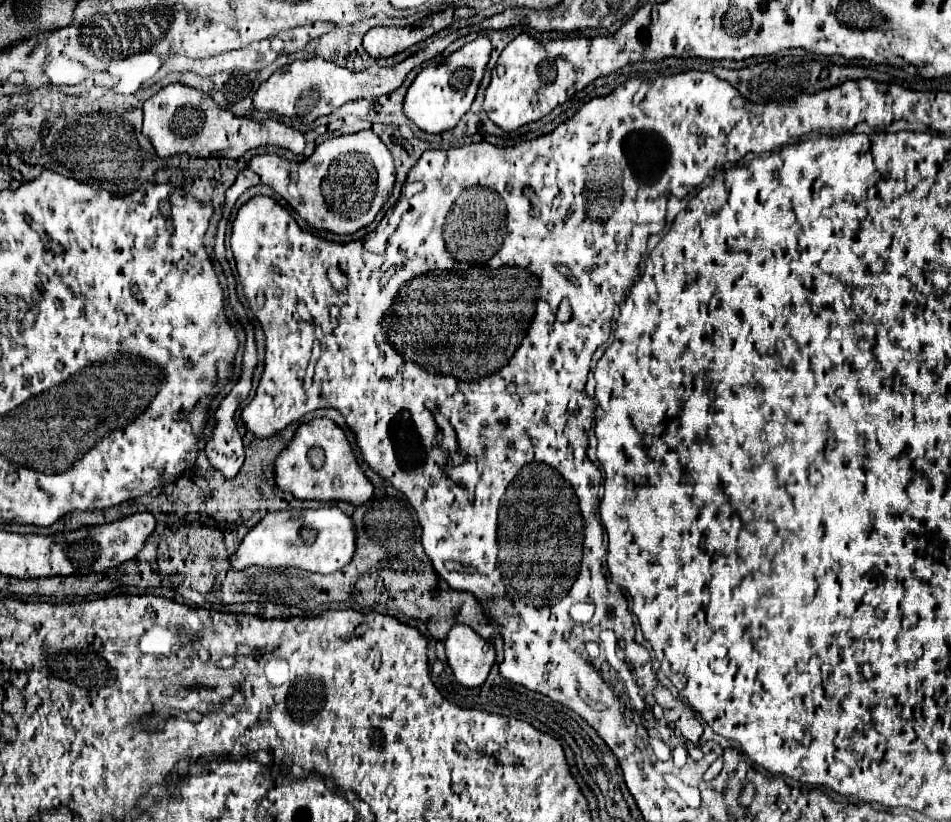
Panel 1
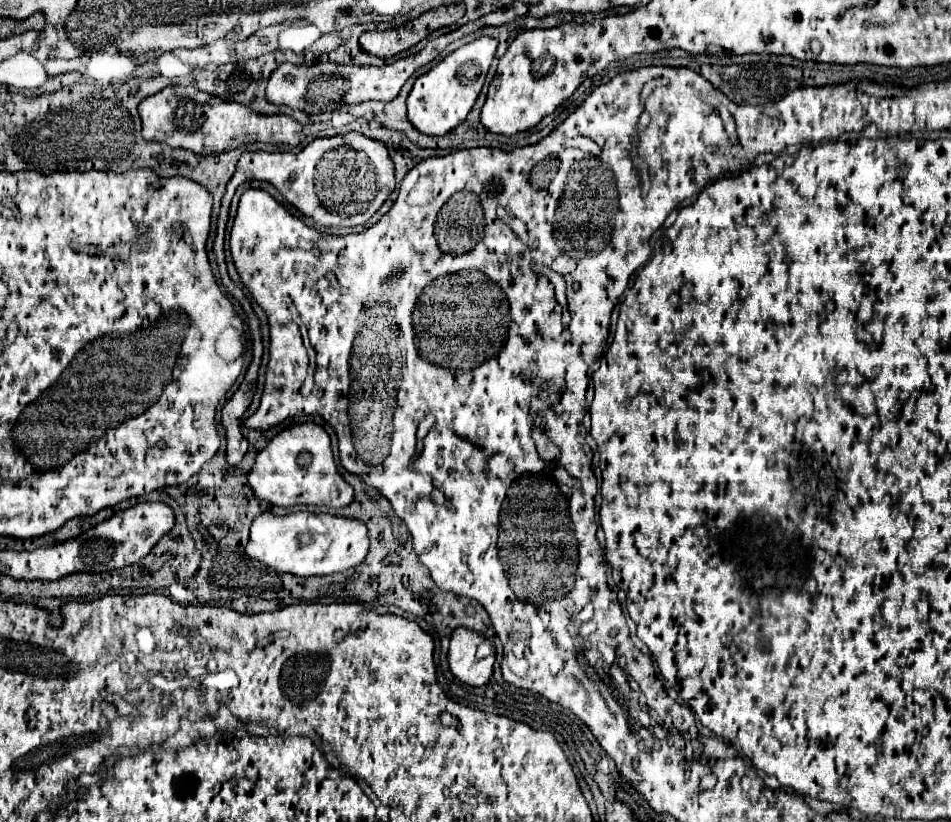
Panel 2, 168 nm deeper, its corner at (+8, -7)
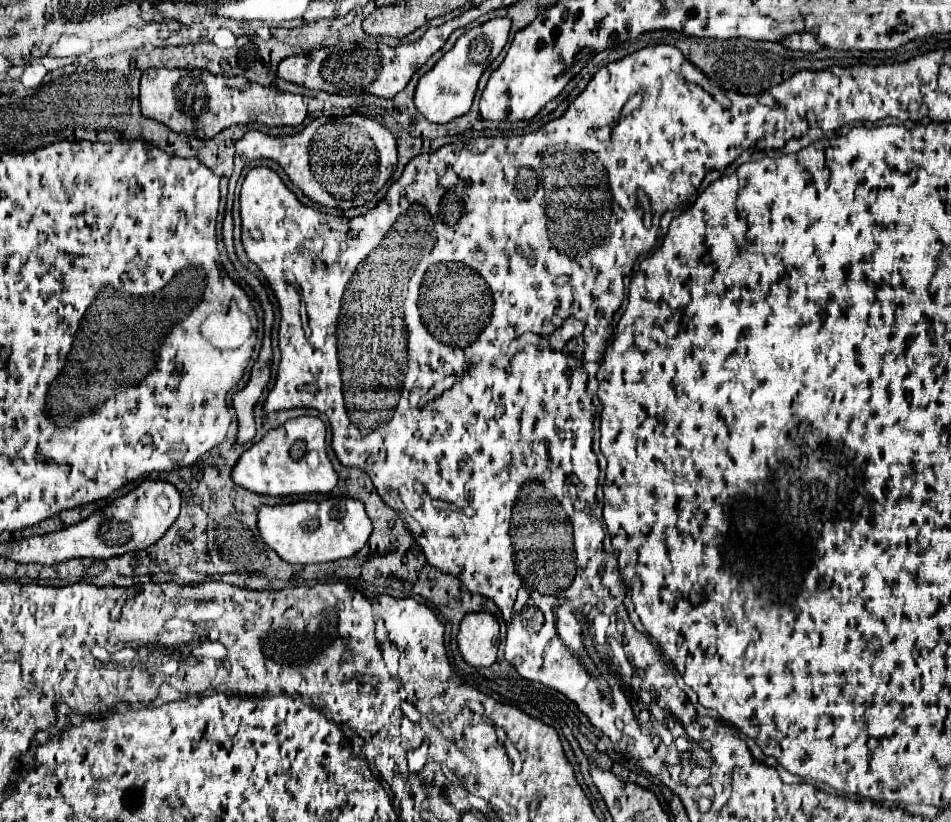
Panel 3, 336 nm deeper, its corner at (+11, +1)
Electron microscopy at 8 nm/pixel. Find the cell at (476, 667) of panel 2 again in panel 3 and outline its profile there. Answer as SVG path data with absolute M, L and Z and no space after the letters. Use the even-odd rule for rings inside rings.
M469 613L461 621L457 643L471 667L491 667L499 651L499 623L491 613Z

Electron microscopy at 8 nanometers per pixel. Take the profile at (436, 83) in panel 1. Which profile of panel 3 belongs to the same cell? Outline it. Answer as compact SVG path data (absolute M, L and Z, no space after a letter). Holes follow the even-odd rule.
M495 17L479 27L469 29L467 33L463 33L457 39L455 47L449 53L445 53L435 63L435 67L419 79L417 91L415 91L415 105L427 121L449 123L449 121L465 115L471 109L471 103L473 103L473 97L477 91L477 83L479 83L483 71L493 63L493 59L505 47L505 43L509 39L509 29L511 29L509 17Z

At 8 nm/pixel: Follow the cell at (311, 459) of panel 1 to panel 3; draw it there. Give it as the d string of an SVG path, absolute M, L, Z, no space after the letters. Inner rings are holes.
M297 417L297 419L289 419L287 423L283 423L277 429L267 431L267 435L259 441L253 443L235 463L235 467L231 469L231 479L253 493L259 495L271 495L271 497L287 497L287 495L309 495L309 493L329 493L335 489L337 485L337 473L333 471L333 465L327 457L325 451L325 423L317 417Z

